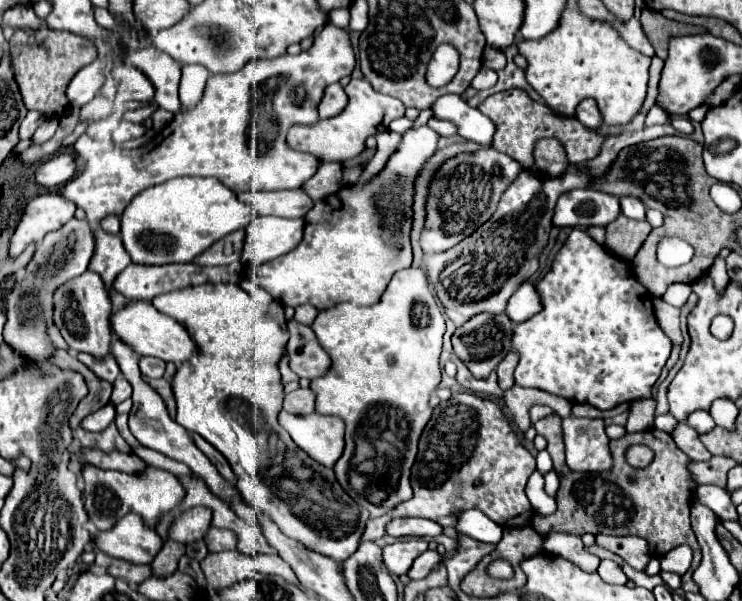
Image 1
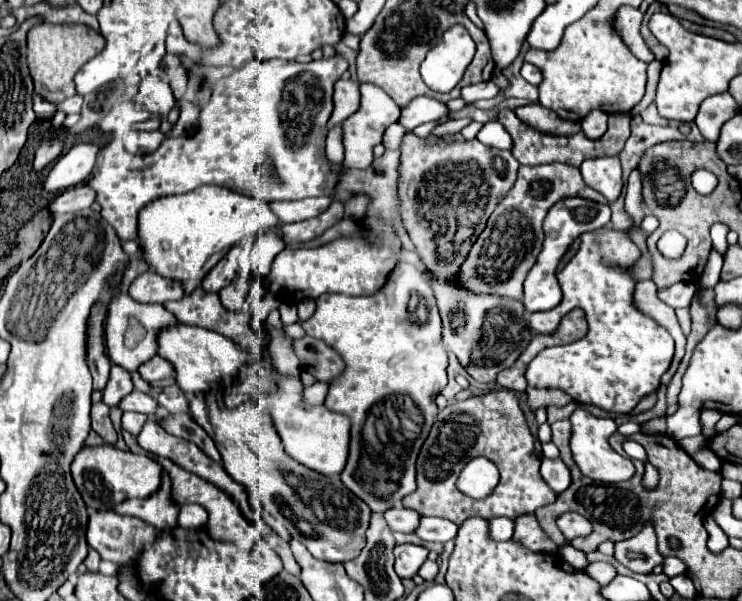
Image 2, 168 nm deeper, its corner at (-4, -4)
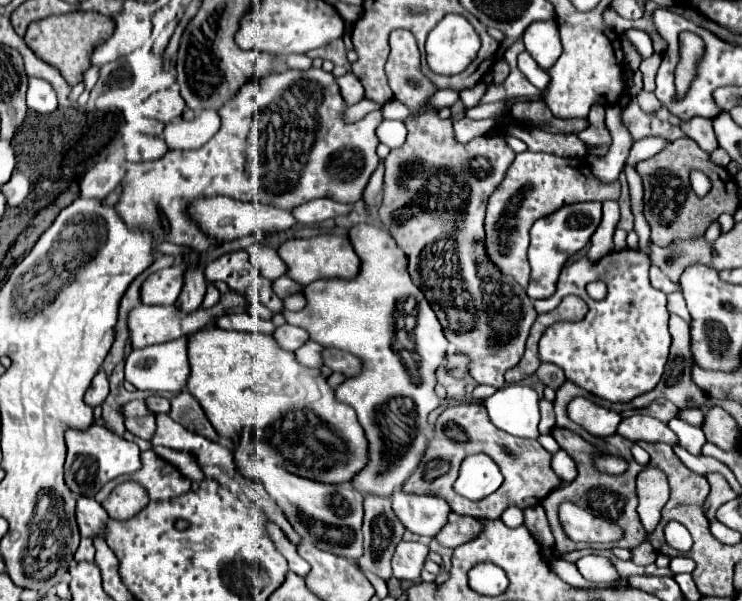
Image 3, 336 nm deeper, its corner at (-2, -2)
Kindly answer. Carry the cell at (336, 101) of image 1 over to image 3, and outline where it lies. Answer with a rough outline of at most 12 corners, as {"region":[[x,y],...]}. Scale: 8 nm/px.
{"region":[[349,72],[337,78],[345,106],[363,100],[363,86]]}

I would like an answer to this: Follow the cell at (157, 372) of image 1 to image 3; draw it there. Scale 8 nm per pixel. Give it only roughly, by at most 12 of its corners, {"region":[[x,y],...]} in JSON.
{"region":[[187,338],[133,350],[125,380],[179,392],[189,374]]}

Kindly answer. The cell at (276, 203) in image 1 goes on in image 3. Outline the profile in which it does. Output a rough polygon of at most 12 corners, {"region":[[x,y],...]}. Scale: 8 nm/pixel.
{"region":[[315,198],[293,208],[299,224],[349,214],[349,204]]}

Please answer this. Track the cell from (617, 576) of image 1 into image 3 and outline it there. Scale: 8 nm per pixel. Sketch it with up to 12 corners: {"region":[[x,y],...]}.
{"region":[[589,554],[577,560],[585,580],[611,582],[619,578],[607,558]]}

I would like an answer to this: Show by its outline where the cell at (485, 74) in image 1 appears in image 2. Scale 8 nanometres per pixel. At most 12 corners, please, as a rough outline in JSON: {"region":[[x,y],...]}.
{"region":[[399,122],[383,134],[385,148],[399,148],[405,130]]}

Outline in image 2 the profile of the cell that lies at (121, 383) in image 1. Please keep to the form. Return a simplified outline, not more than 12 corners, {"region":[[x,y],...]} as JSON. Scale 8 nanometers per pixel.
{"region":[[143,392],[123,398],[121,410],[155,414],[159,404]]}

